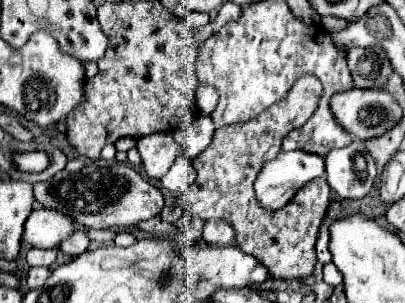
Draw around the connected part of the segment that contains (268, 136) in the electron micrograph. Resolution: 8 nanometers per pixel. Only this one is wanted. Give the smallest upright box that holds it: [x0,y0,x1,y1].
[184,75,330,279]

